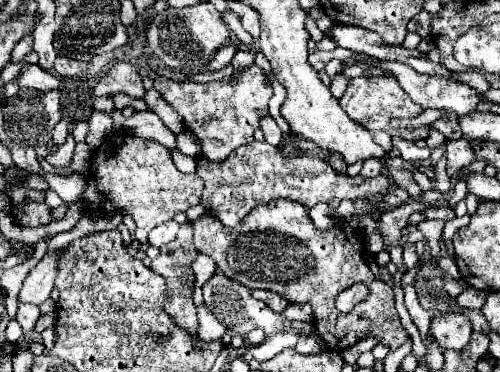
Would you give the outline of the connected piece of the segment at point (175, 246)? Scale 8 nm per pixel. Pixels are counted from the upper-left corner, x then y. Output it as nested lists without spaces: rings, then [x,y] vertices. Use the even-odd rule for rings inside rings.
[[[186,221],[184,225],[180,225],[180,231],[176,235],[174,241],[170,241],[168,245],[160,247],[160,255],[152,261],[150,269],[158,275],[162,275],[166,279],[166,293],[168,293],[168,299],[164,301],[164,311],[172,317],[172,321],[188,331],[192,337],[194,337],[194,349],[200,351],[200,341],[198,341],[198,317],[196,317],[196,307],[192,303],[192,291],[194,291],[194,271],[192,271],[192,263],[196,261],[198,257],[198,251],[194,247],[194,241],[192,241],[192,225],[190,221]]]

